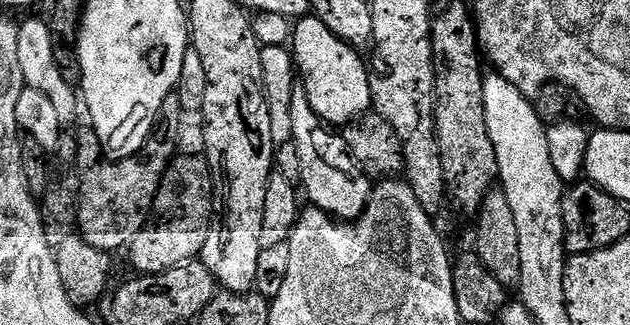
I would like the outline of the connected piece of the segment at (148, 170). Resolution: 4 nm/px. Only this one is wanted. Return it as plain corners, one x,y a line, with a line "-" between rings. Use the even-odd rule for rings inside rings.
173,93
164,101
161,118
154,124
147,142
139,148
139,152
130,155
127,159
115,159
114,161
105,157
101,141
93,129
78,132
75,152
79,173
79,225
77,231
85,241
89,241
89,245
93,245
93,249
101,249
108,253
116,253
115,251
121,250
122,247
124,250
133,242
137,232
147,226
153,215
159,186
163,184
163,175
177,154
175,142
179,139
179,117
181,118
179,101
177,95

